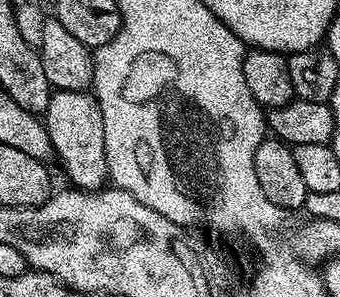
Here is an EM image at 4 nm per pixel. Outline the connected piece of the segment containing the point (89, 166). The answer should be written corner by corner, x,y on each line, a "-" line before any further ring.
54,90
44,115
53,157
58,157
71,187
101,190
107,185
104,116
93,93
84,90

